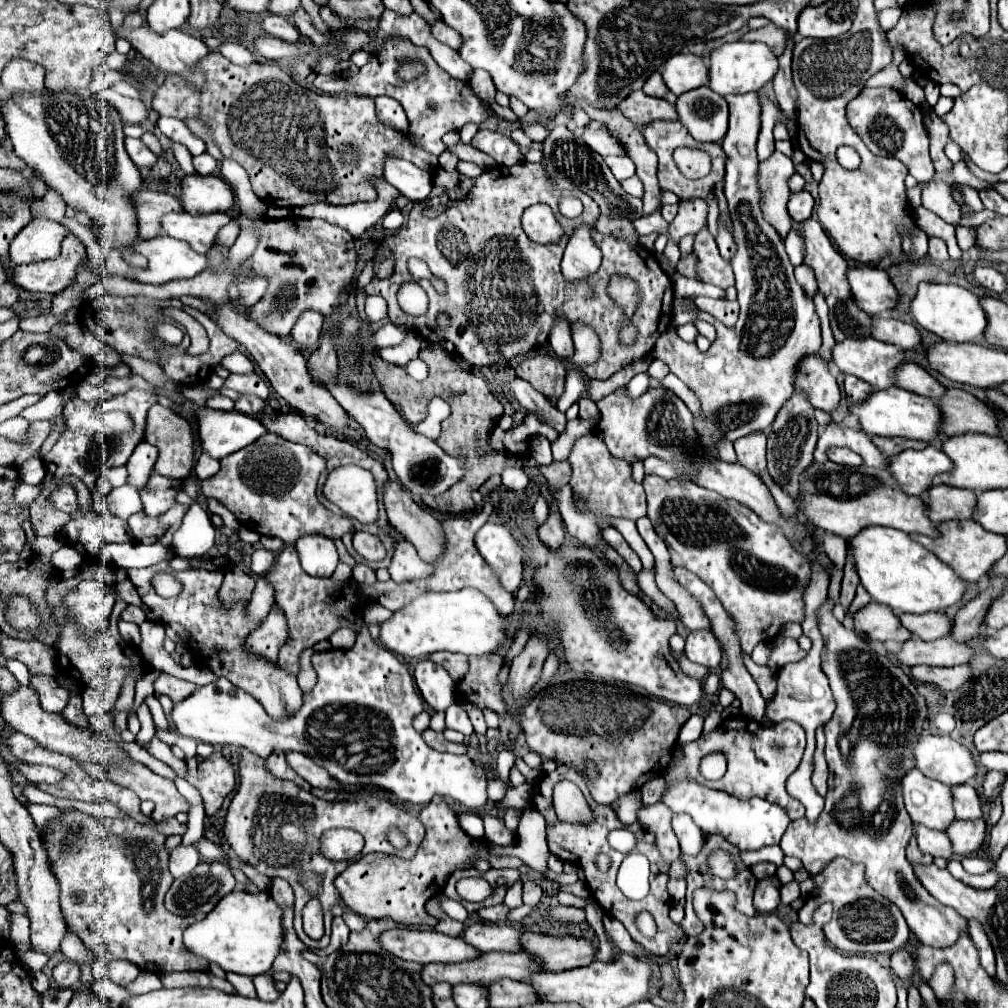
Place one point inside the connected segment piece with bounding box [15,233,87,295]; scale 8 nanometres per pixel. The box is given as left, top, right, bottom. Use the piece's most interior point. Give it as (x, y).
(52, 276)

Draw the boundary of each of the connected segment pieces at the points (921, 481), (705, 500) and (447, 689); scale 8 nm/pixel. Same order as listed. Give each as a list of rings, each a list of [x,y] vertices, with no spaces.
[[[927,445],[923,451],[903,451],[889,459],[889,471],[901,483],[907,495],[921,497],[935,483],[933,479],[941,473],[951,471],[953,461],[943,453],[943,449]]]
[[[645,475],[643,487],[647,493],[647,517],[651,519],[657,535],[667,543],[673,553],[673,565],[685,567],[713,587],[715,595],[723,603],[725,611],[735,623],[735,633],[741,641],[741,649],[749,655],[759,641],[771,641],[785,623],[803,621],[803,589],[811,575],[807,557],[799,555],[779,525],[765,523],[757,513],[725,499],[715,491],[703,489],[695,483],[667,481],[657,475]]]
[[[433,661],[417,663],[417,687],[425,703],[435,711],[445,711],[455,703],[455,681]]]

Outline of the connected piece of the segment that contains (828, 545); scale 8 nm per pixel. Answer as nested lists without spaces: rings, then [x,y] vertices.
[[[823,531],[823,547],[830,560],[841,570],[844,569],[846,563],[846,541],[828,531]]]

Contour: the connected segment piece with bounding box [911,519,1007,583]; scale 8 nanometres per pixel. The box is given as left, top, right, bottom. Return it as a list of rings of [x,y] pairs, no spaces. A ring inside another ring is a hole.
[[[971,519],[941,523],[939,531],[941,531],[939,539],[929,539],[923,535],[911,535],[911,537],[919,541],[923,547],[927,547],[929,551],[933,551],[935,555],[939,555],[939,559],[951,565],[961,575],[961,579],[965,579],[967,583],[977,583],[983,575],[989,573],[993,563],[999,561],[1007,553],[1007,539],[1003,535],[985,531],[979,523]]]

